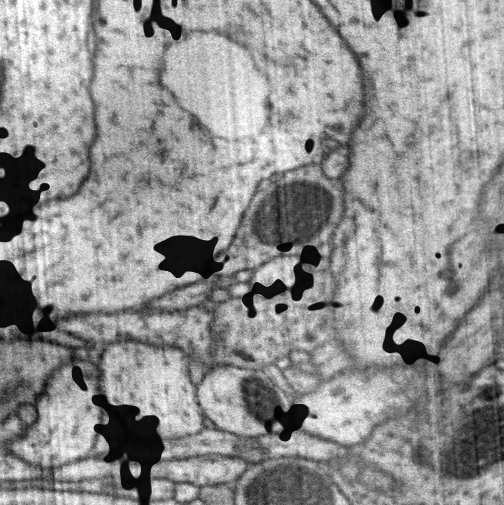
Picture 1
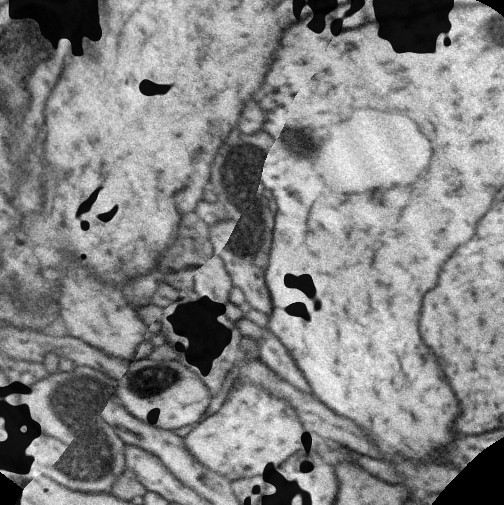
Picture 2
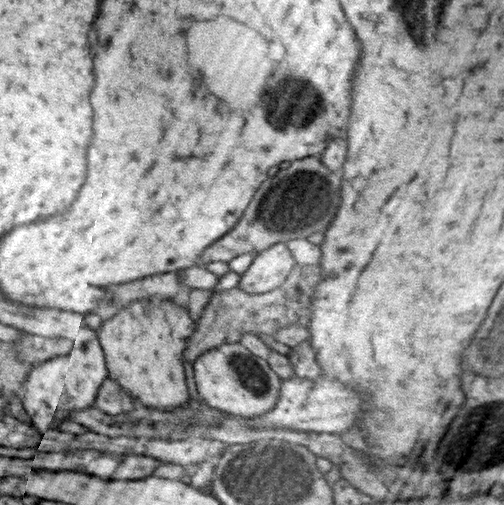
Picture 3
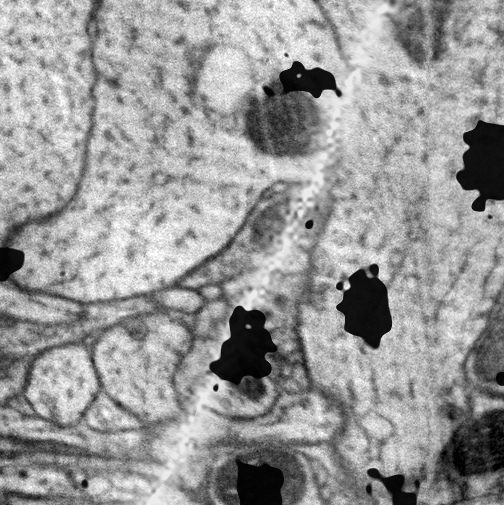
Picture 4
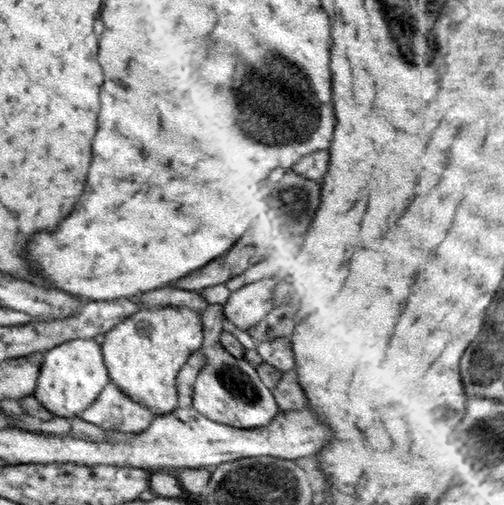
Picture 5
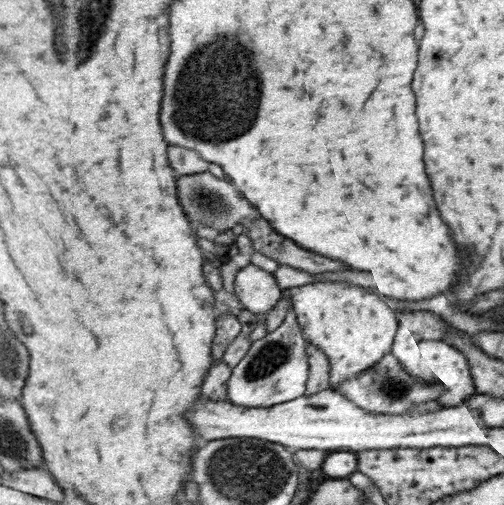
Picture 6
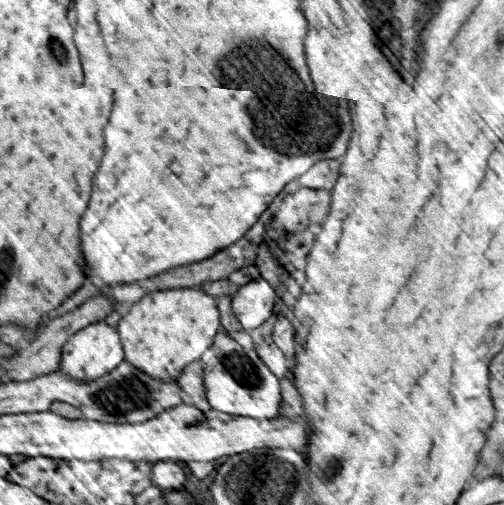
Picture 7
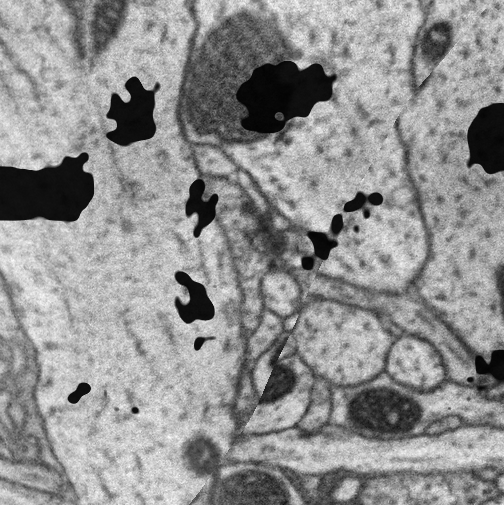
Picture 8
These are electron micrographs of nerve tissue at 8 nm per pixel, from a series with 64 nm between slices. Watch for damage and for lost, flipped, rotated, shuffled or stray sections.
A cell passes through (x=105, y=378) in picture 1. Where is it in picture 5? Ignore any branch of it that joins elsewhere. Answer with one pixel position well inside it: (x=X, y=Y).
(x=143, y=354)

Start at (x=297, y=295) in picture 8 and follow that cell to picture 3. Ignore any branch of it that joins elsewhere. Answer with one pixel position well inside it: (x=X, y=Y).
(x=270, y=267)

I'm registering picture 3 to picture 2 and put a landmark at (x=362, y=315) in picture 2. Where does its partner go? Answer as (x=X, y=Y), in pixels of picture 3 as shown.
(x=135, y=197)

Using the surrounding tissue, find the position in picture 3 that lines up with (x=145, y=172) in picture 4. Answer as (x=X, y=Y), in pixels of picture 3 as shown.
(x=153, y=152)

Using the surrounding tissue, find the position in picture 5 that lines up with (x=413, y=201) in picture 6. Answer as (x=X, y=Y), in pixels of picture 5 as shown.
(x=101, y=196)

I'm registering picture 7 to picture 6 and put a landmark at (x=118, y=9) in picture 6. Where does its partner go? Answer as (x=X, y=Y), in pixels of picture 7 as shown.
(x=361, y=21)

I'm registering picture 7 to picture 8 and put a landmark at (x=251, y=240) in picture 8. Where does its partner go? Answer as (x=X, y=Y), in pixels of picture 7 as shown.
(x=279, y=255)

